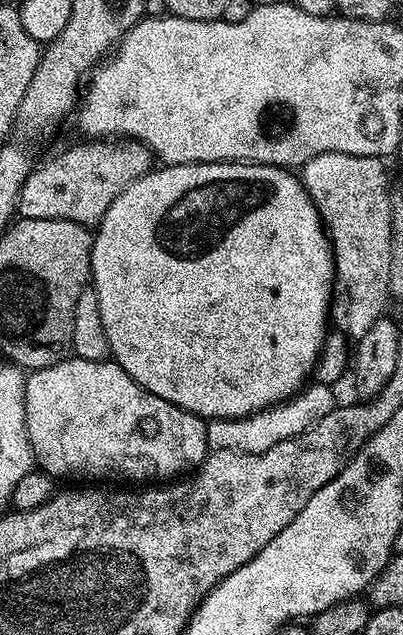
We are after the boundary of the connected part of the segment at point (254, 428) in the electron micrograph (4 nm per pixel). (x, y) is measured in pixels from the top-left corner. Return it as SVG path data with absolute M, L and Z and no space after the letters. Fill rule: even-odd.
M311 385L301 389L296 396L279 404L271 405L268 409L259 409L256 413L249 414L248 417L221 417L209 420L207 422L209 450L229 449L243 453L261 453L270 451L270 447L274 447L274 443L282 443L286 439L306 431L306 427L310 427L318 419L322 419L322 415L329 413L338 404L338 398L332 394L330 386Z

